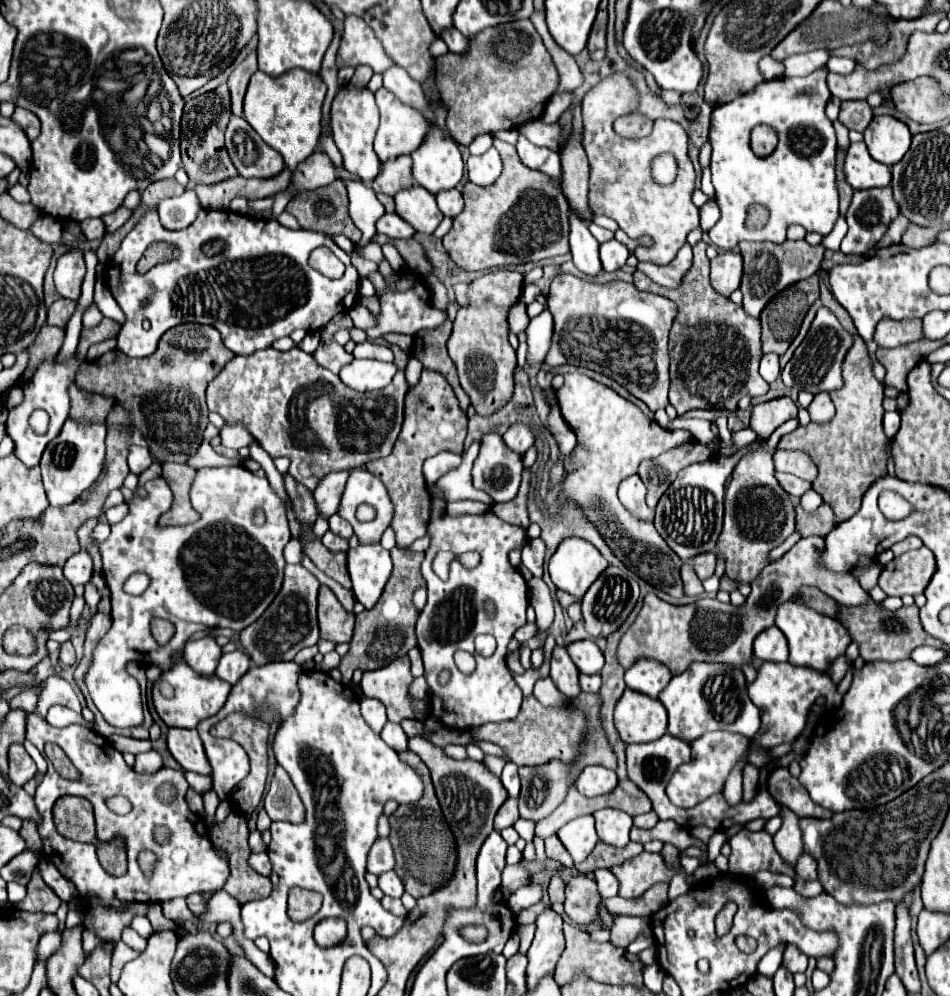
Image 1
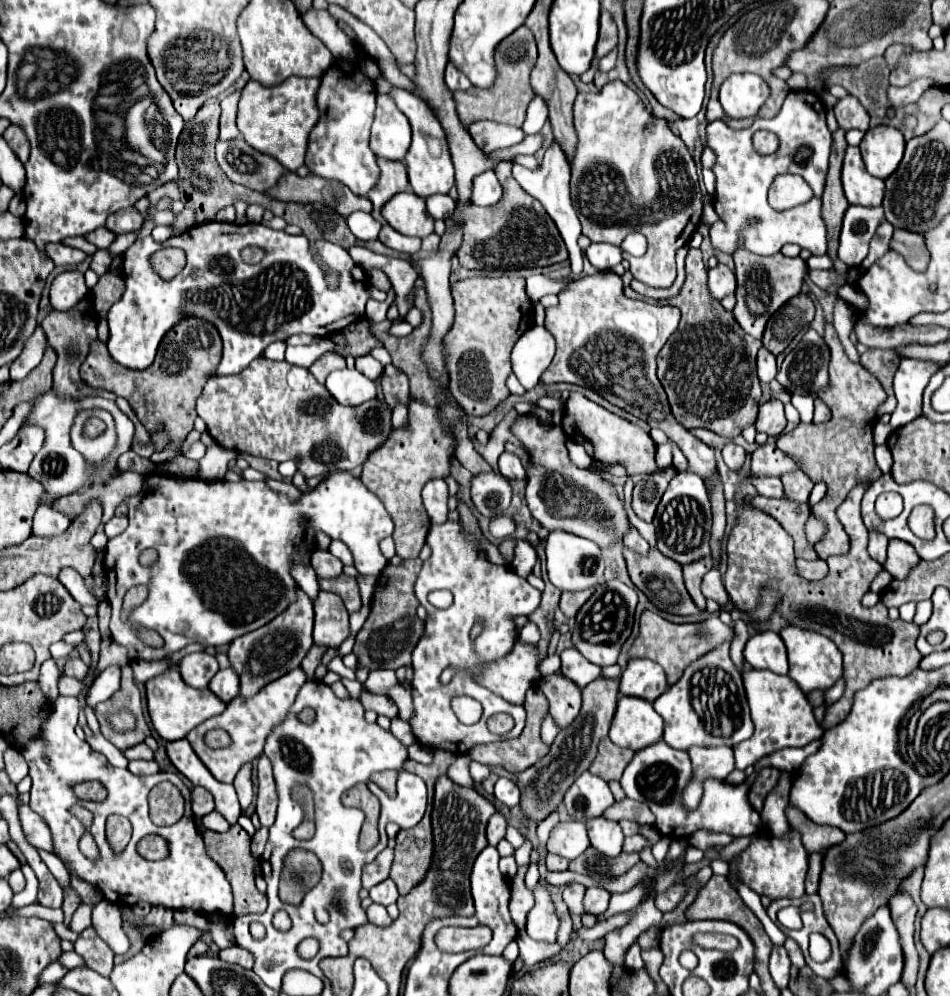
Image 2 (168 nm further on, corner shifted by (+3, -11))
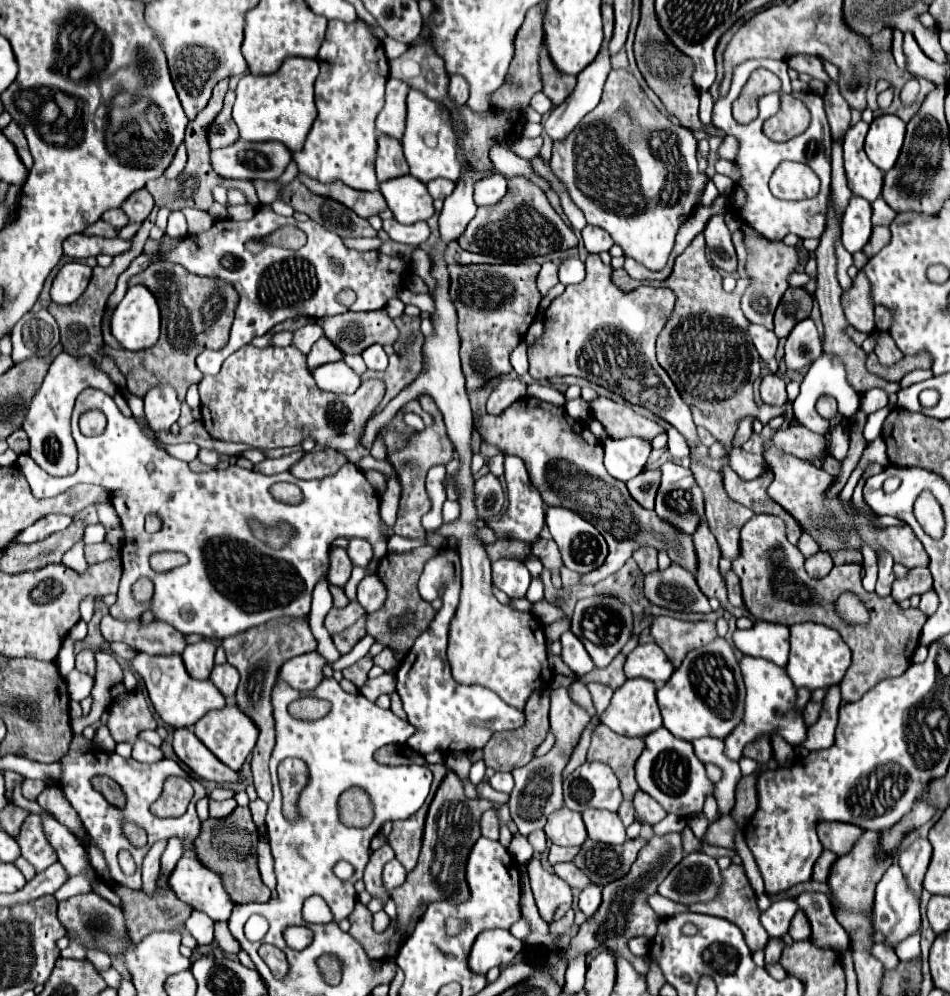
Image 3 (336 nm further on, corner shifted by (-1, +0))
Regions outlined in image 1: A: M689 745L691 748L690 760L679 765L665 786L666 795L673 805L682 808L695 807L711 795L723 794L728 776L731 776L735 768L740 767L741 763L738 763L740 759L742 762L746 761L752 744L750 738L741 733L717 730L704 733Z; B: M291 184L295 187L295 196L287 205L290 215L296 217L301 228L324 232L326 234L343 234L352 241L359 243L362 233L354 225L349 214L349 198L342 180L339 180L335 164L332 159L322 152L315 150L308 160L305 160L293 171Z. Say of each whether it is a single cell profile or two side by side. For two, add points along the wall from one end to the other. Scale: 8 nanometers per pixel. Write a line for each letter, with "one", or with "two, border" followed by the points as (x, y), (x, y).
A: one
B: two, border (338, 180), (336, 179), (329, 184), (317, 186), (313, 189), (299, 190), (296, 193)

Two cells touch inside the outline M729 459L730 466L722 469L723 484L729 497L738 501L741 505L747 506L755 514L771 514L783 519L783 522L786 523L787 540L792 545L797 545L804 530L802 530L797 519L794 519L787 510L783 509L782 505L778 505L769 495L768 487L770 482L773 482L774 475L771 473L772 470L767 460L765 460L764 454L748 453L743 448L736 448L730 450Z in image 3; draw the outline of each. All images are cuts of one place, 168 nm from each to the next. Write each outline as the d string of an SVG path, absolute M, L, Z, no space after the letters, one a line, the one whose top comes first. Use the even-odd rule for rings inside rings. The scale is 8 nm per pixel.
M736 448L730 450L729 459L731 470L744 480L754 480L772 472L764 454L748 453L743 448Z
M731 466L722 469L723 484L731 499L747 506L755 514L771 514L783 519L786 523L787 540L792 545L797 545L801 534L804 533L797 519L791 516L782 505L778 505L768 493L770 482L774 475L767 472L754 480L744 480L731 470Z

